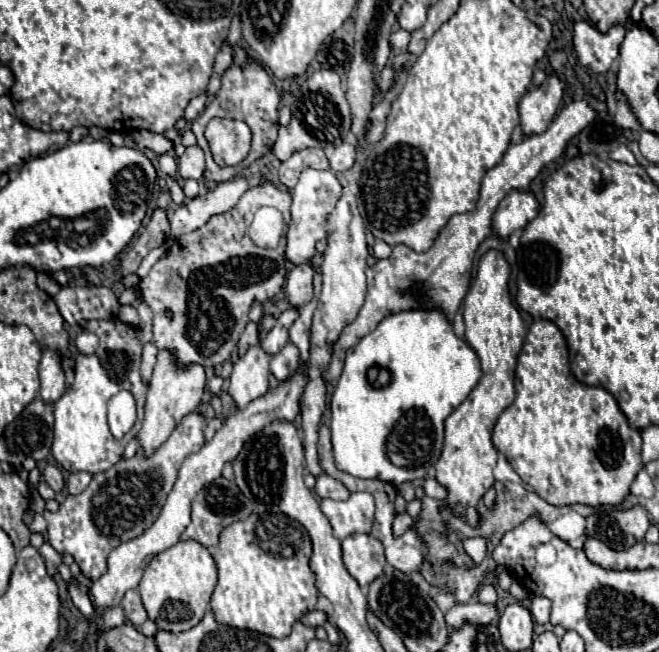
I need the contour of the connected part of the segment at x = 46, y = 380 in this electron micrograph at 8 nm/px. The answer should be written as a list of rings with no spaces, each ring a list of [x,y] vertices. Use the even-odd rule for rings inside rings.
[[[45,348],[39,364],[41,378],[41,398],[45,402],[57,402],[65,392],[65,372],[63,372],[63,354],[55,348]]]

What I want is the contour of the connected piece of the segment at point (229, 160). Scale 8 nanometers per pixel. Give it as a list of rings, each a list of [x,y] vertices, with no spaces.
[[[213,118],[205,128],[205,138],[219,166],[237,166],[251,150],[251,128],[241,120]]]

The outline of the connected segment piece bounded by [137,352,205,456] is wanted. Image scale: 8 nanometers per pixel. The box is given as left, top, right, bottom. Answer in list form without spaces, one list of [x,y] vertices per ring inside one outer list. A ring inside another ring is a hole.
[[[159,352],[157,354],[157,366],[153,370],[153,378],[149,384],[149,392],[147,392],[147,402],[145,402],[145,418],[143,418],[143,426],[137,434],[137,442],[139,442],[139,450],[145,456],[151,456],[169,436],[171,430],[175,430],[175,426],[181,422],[181,418],[185,414],[191,414],[197,410],[201,396],[205,390],[205,370],[203,366],[189,366],[185,370],[175,368],[173,364],[173,354],[171,352]]]

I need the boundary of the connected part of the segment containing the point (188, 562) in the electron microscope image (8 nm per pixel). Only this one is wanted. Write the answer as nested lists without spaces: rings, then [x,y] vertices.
[[[179,540],[175,546],[163,550],[149,562],[139,582],[139,594],[149,620],[153,620],[159,630],[183,632],[193,628],[203,618],[215,584],[217,568],[209,550],[199,542]]]

